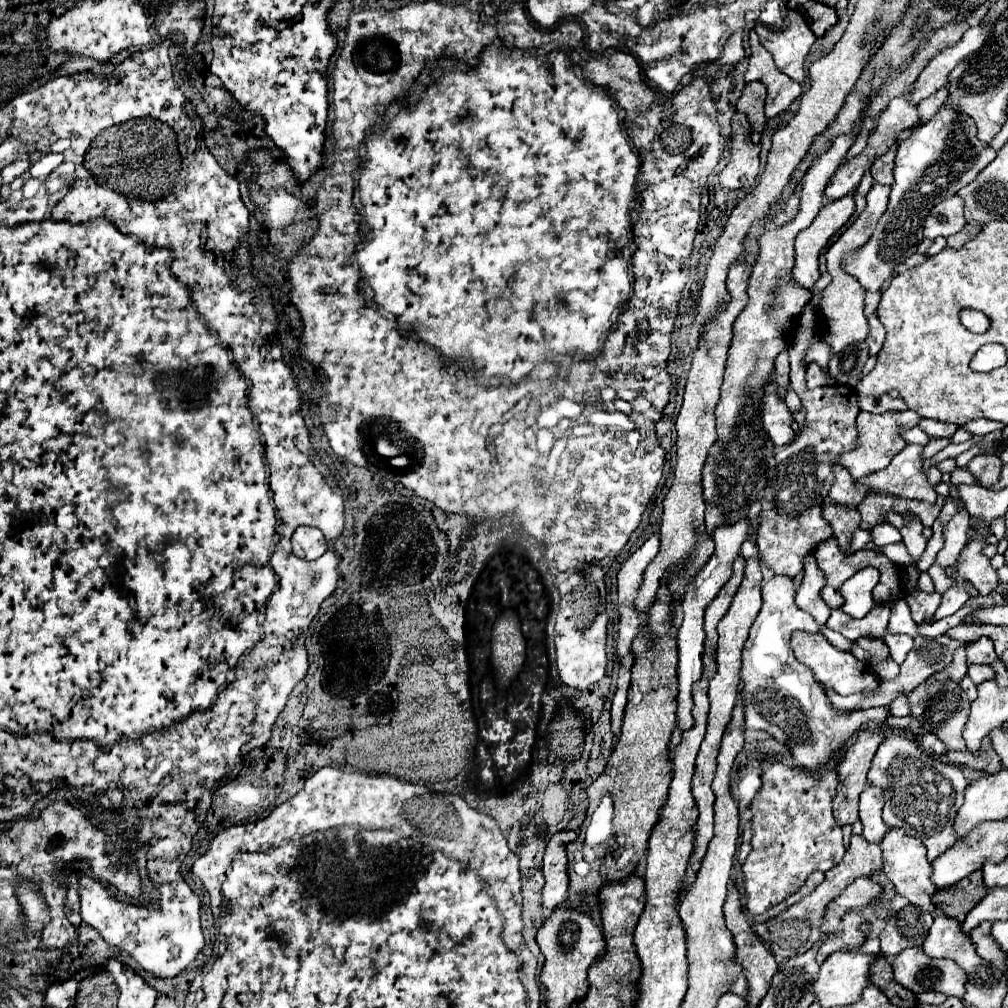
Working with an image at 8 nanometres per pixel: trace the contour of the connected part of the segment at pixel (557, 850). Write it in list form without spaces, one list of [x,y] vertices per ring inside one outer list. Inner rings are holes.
[[[563,830],[557,832],[545,850],[543,858],[543,874],[545,874],[545,886],[543,886],[543,906],[553,910],[561,902],[567,900],[567,888],[569,888],[569,876],[567,876],[567,842],[575,840],[575,832]]]

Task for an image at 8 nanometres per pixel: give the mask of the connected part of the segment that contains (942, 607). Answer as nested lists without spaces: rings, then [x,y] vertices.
[[[955,578],[955,586],[951,586],[951,588],[943,594],[943,600],[941,600],[937,612],[933,614],[933,620],[941,620],[941,618],[945,618],[945,616],[955,614],[955,612],[969,600],[967,590],[963,588],[965,582],[967,582],[965,578]]]

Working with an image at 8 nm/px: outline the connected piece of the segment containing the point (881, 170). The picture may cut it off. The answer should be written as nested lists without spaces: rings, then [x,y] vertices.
[[[891,148],[889,152],[885,152],[883,156],[879,156],[873,166],[871,166],[871,174],[875,178],[875,182],[891,186],[895,182],[893,178],[893,158],[895,158],[895,150]]]

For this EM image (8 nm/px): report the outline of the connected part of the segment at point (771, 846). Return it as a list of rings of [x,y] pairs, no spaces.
[[[781,762],[763,772],[763,786],[751,802],[753,852],[743,864],[747,912],[757,916],[797,892],[815,870],[827,872],[845,854],[841,826],[833,818],[831,800],[837,788],[837,774],[811,776],[805,770],[787,768]]]

